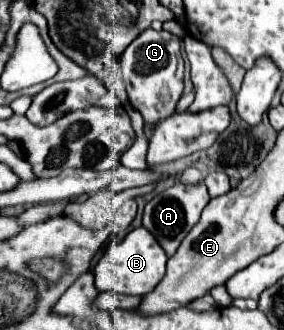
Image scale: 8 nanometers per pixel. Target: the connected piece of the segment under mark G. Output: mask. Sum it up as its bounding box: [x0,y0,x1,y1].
[118,31,184,127]

